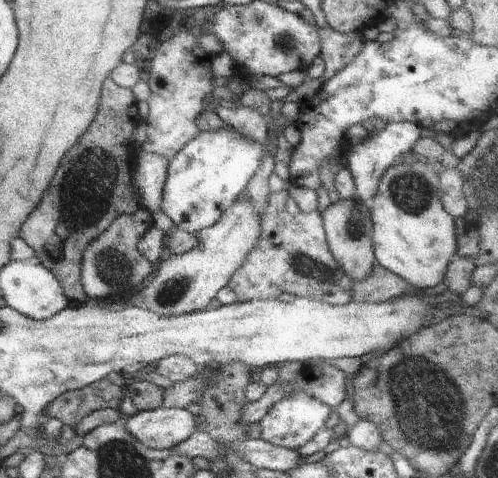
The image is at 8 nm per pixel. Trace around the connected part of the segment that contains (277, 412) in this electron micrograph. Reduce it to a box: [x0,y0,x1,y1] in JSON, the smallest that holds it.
[260,392,330,450]

